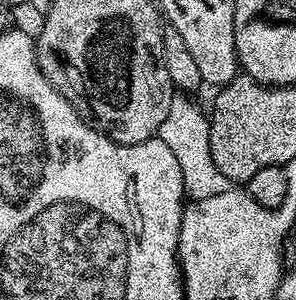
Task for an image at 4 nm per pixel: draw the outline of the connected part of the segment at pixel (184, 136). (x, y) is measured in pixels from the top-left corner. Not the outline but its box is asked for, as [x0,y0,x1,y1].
[157,97,233,200]

